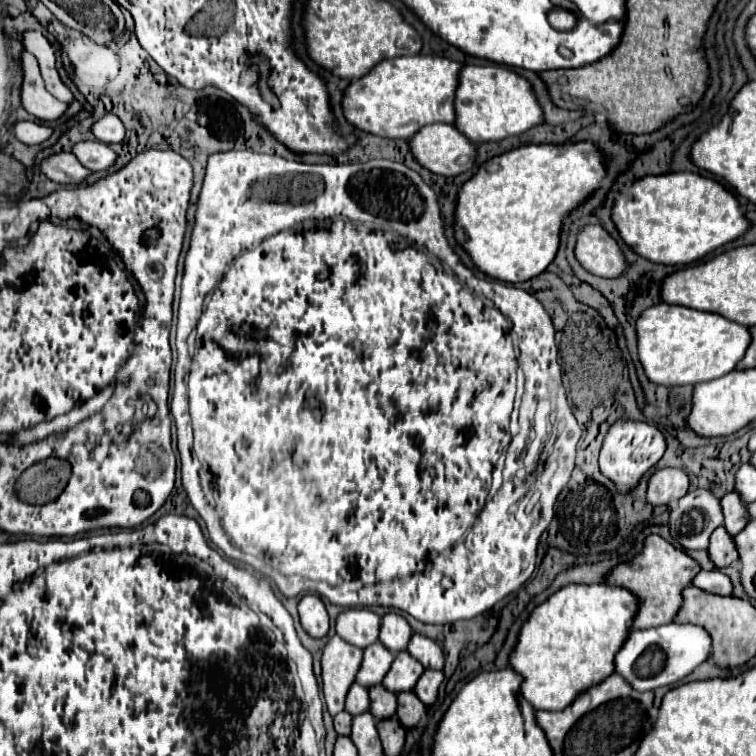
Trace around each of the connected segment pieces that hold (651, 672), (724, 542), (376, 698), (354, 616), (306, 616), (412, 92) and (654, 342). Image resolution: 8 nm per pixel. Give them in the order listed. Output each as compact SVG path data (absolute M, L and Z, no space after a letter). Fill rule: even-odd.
M659 625L655 629L637 629L627 635L623 649L615 655L615 673L619 673L631 687L651 691L687 677L697 665L707 661L711 653L711 637L697 625Z
M715 529L715 533L711 533L711 541L709 541L709 559L715 563L717 569L723 569L723 567L729 567L733 561L739 559L739 553L735 549L735 543L733 543L733 537L723 529Z
M375 685L369 689L369 697L371 697L371 709L369 711L375 717L375 721L381 721L381 719L395 715L397 699L391 691L383 689L381 685Z
M347 609L335 621L337 635L355 647L367 647L379 637L381 619L369 609Z
M303 595L299 601L299 617L303 629L311 637L325 637L329 631L329 615L325 611L323 601L317 595Z
M411 55L381 61L371 69L371 73L351 81L343 89L343 115L349 125L389 139L409 139L425 125L451 123L455 119L453 97L461 67L461 63L449 61L447 57L433 55Z
M659 303L645 309L635 323L637 353L647 379L655 385L695 385L723 377L735 369L735 363L751 343L749 329L721 315L695 311L679 305Z

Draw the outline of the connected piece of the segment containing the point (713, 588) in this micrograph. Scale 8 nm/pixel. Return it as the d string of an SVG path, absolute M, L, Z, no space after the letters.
M713 569L713 571L699 571L695 575L695 581L691 581L691 585L695 585L697 589L703 589L707 593L715 593L715 595L729 595L731 593L731 581L727 575L723 575L721 571Z

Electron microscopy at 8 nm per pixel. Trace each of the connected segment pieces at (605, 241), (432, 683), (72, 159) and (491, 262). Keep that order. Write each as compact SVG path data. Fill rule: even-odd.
M585 225L579 229L575 257L583 269L599 277L619 277L627 269L617 241L601 225Z
M425 669L423 677L419 677L417 685L415 685L415 695L425 703L431 705L437 699L437 689L443 683L443 673L435 671L435 669Z
M65 151L53 153L45 159L41 159L39 167L45 177L49 177L51 181L61 183L61 185L77 185L91 173L87 167L83 167L77 161L77 157L73 153L65 153Z
M593 143L575 145L525 145L481 163L457 193L455 239L469 253L477 271L507 283L523 283L543 273L559 247L561 219L589 197L605 177L605 155ZM459 233L467 235L467 245Z

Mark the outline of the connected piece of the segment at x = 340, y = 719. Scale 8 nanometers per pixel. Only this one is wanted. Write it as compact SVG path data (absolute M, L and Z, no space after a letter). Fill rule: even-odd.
M347 711L337 713L337 715L333 717L333 727L335 727L335 731L337 731L339 735L349 735L349 731L351 731L351 715L349 715Z

